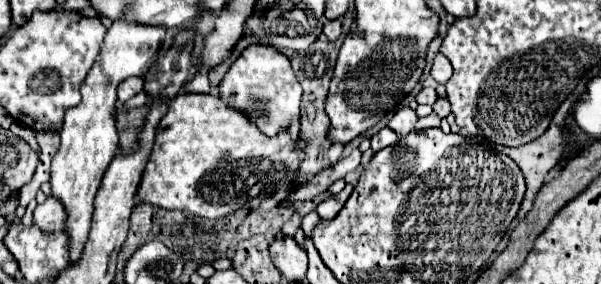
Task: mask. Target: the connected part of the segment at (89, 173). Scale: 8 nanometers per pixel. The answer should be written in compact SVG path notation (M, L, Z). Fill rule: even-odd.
M123 16L117 18L105 32L101 52L81 84L81 102L69 108L69 112L65 112L65 122L59 132L61 146L51 164L51 188L53 196L65 204L65 210L69 214L65 232L71 236L71 262L77 262L81 258L81 250L87 242L91 226L95 194L119 146L119 136L115 128L117 86L129 76L149 74L149 70L157 62L165 30L167 28L161 26L137 24Z

